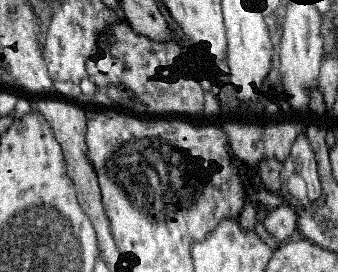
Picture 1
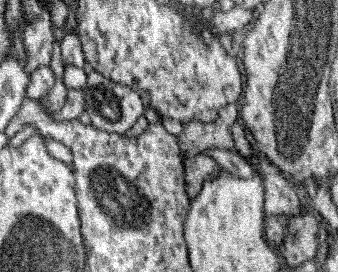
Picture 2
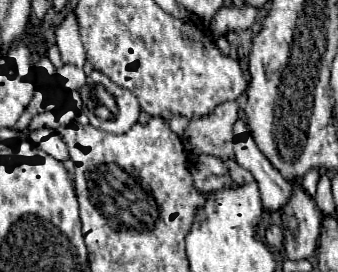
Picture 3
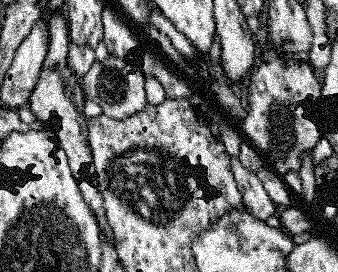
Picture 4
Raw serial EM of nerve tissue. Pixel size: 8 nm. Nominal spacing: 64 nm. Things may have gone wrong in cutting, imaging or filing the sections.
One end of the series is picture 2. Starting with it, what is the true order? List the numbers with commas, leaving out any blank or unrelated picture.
2, 3, 4, 1

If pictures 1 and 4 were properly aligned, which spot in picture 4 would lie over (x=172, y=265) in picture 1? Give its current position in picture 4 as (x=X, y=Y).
(x=176, y=267)

